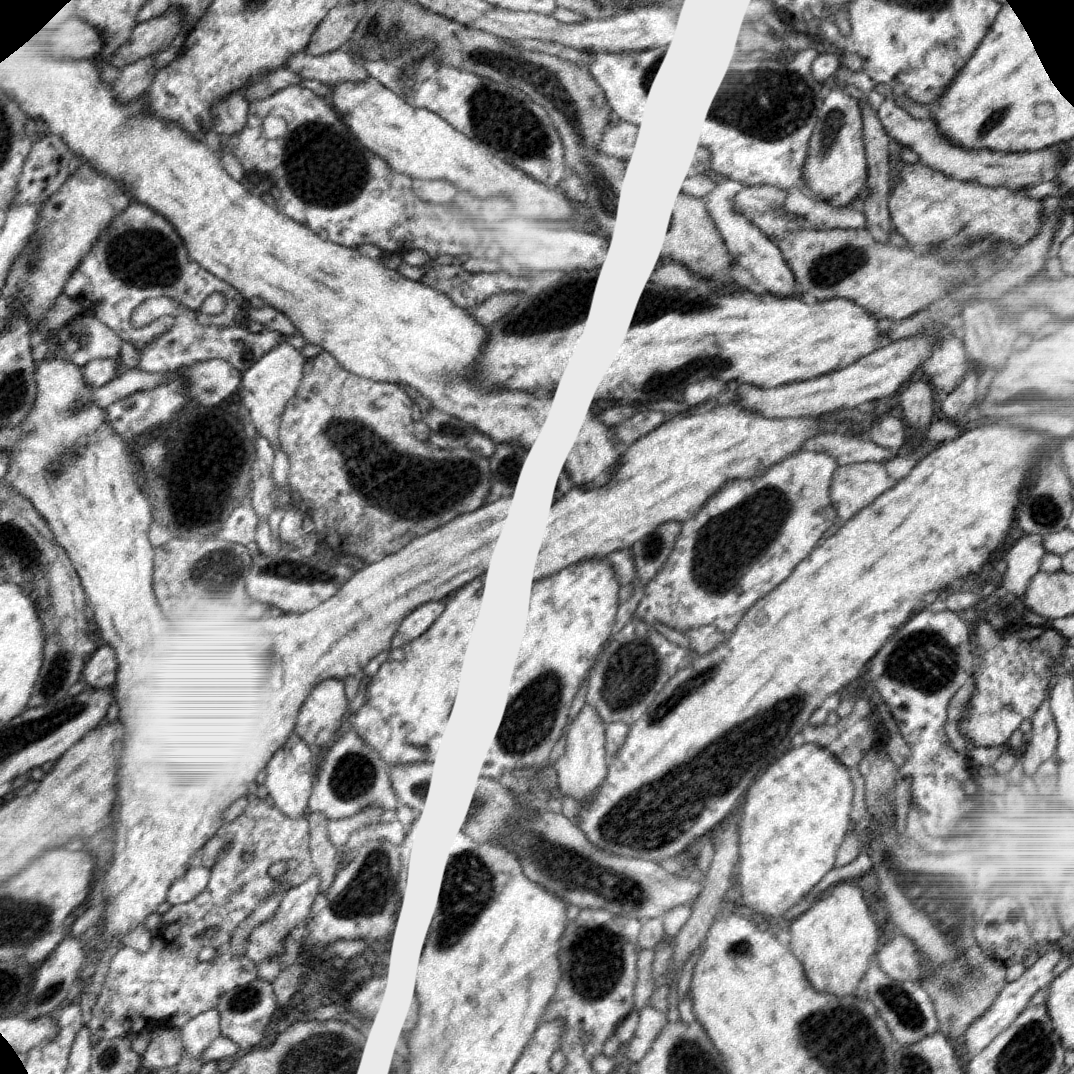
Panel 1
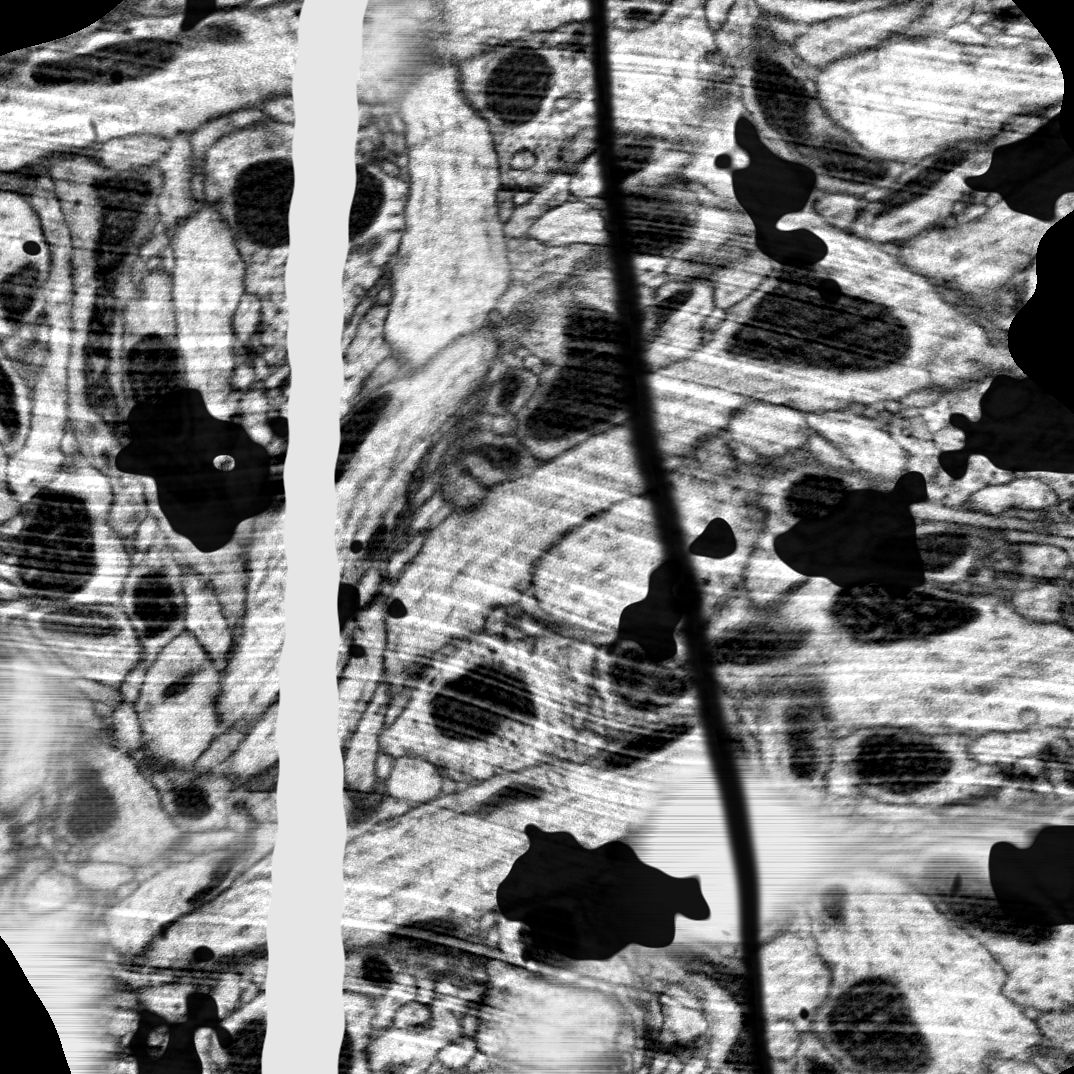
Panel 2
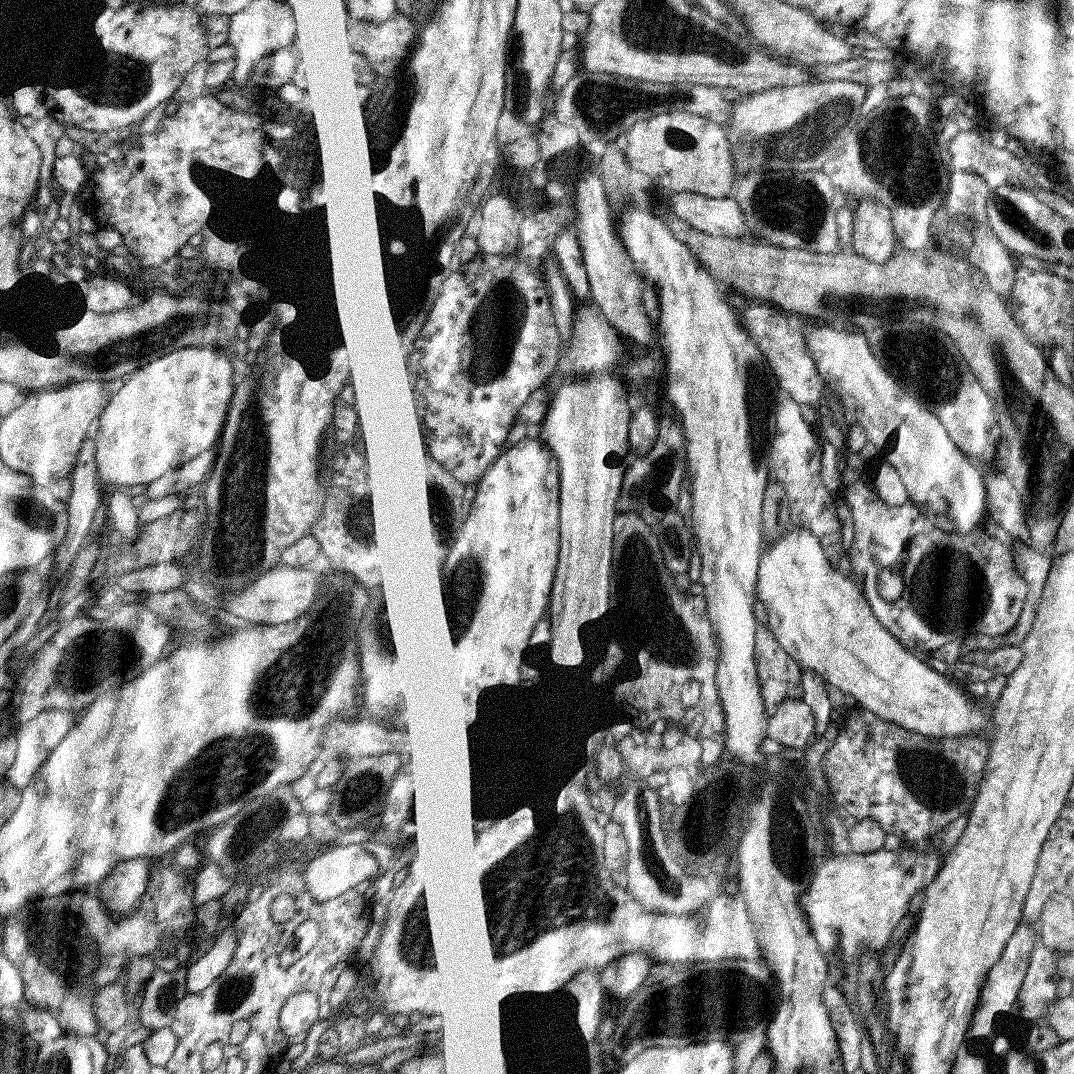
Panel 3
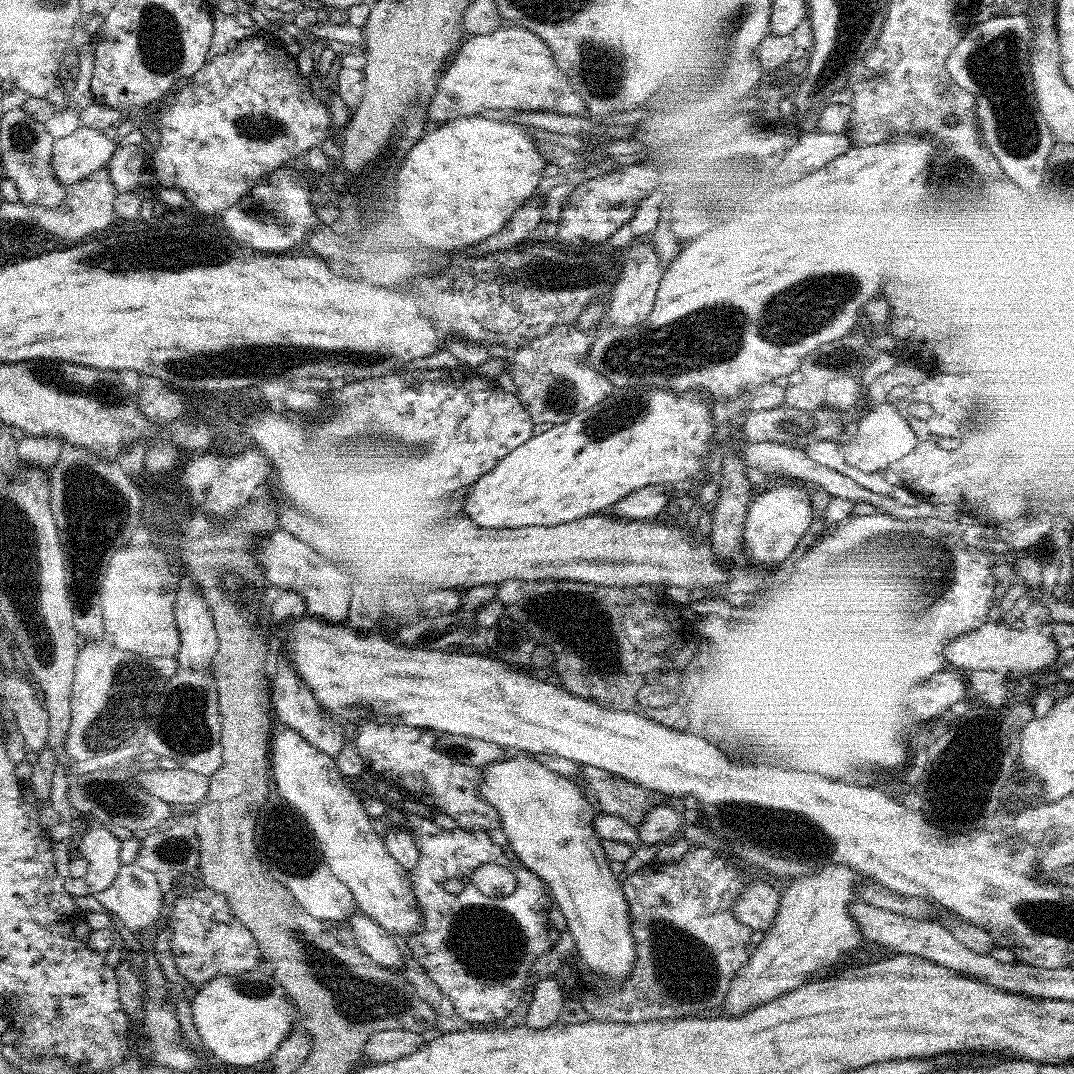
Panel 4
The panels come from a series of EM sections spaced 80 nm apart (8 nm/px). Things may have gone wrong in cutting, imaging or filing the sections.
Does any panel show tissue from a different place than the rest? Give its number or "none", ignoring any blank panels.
none

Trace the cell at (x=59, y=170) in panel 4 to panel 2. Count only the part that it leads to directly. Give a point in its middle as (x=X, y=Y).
(x=402, y=1053)

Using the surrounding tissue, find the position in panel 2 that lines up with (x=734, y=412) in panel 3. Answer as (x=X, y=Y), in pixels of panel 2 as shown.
(x=368, y=448)

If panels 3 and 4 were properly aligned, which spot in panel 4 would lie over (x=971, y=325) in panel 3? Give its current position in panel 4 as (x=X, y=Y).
(x=244, y=881)

